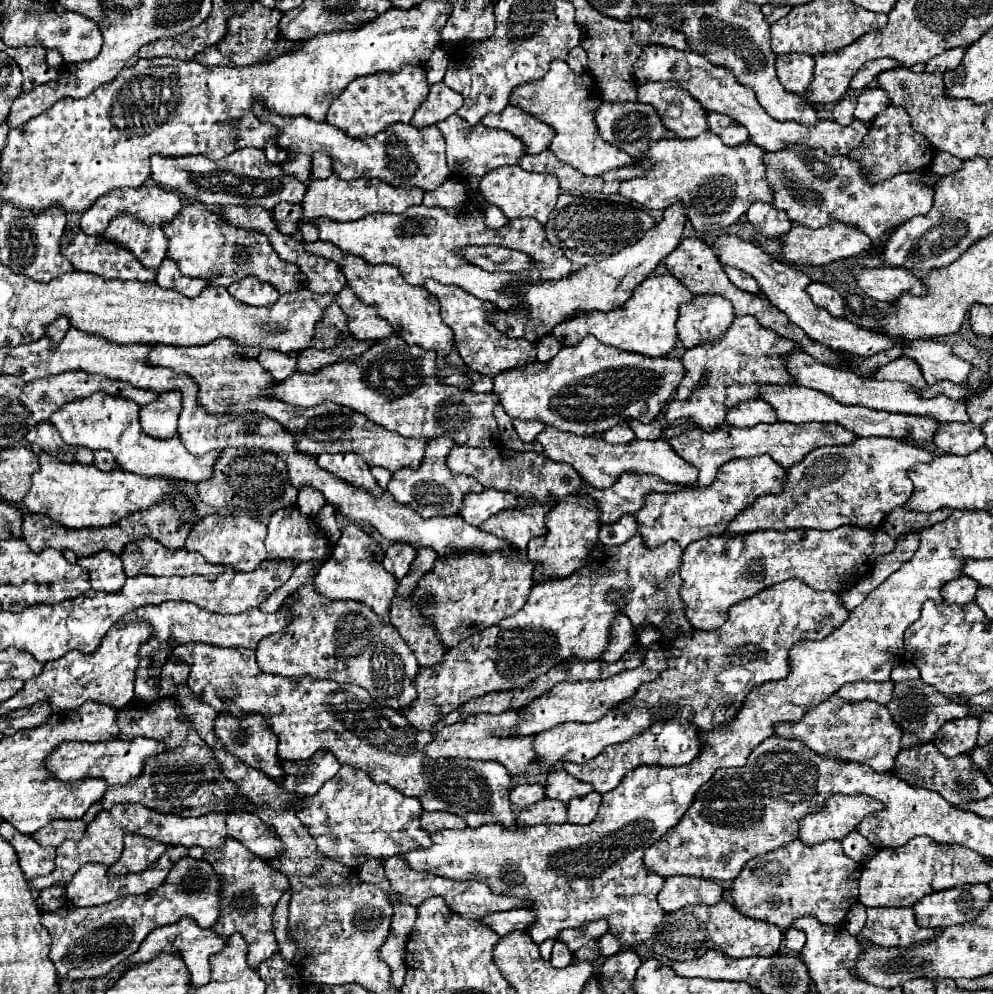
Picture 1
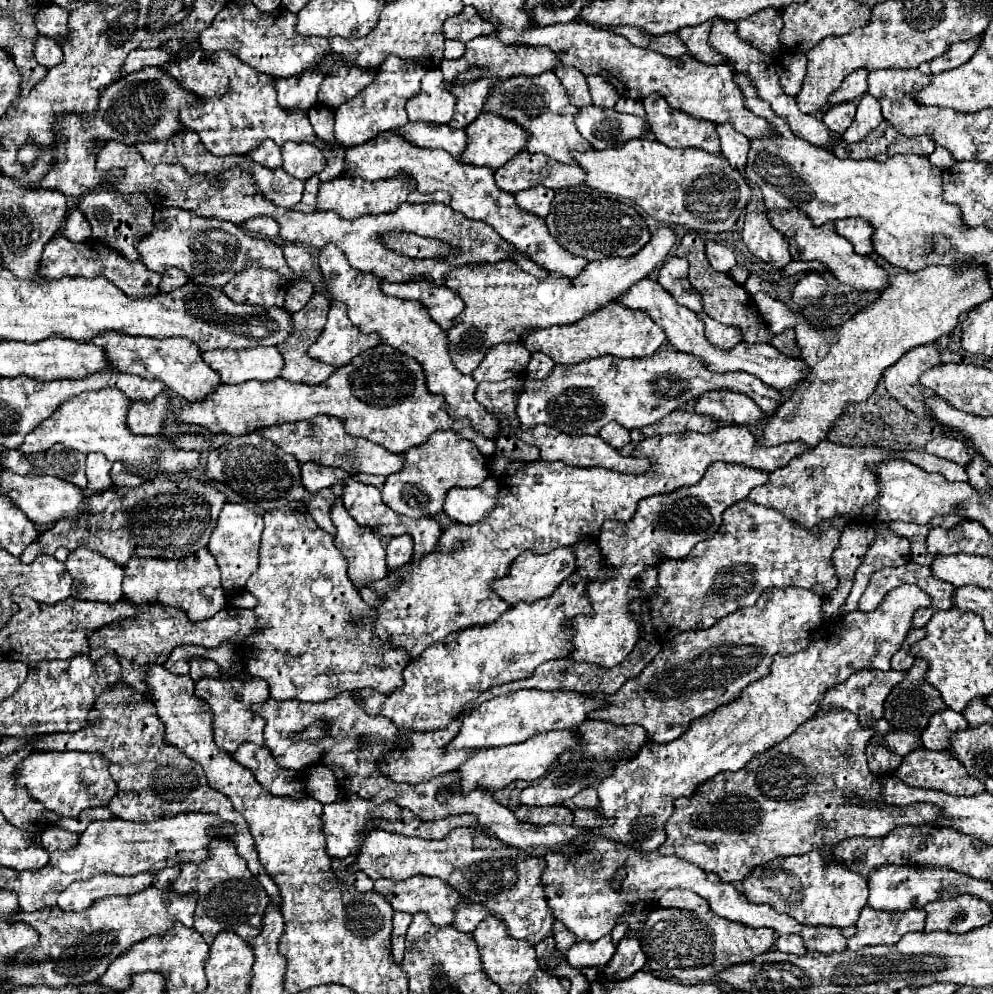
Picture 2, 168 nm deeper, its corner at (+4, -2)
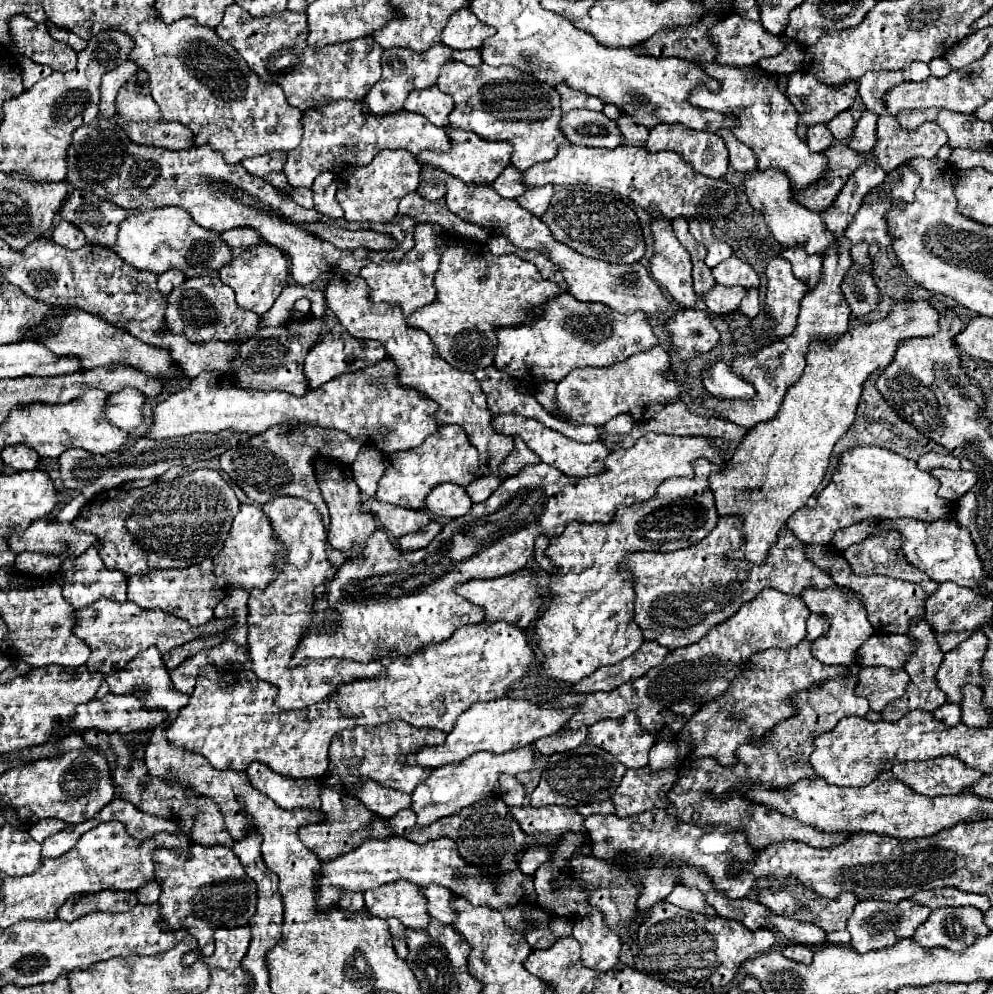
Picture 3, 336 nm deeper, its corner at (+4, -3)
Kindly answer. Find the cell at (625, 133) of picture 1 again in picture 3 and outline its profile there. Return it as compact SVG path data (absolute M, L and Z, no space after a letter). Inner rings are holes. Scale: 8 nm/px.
M575 109L563 115L561 129L573 145L613 149L623 143L623 135L615 121L599 111Z

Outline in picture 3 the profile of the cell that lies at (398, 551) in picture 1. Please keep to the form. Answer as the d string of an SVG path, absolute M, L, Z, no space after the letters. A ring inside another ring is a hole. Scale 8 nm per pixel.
M431 521L425 529L421 529L421 531L417 531L417 533L411 533L411 535L405 535L405 537L399 537L399 539L397 539L399 551L413 551L413 549L427 547L429 541L431 541L439 531L441 531L441 523Z

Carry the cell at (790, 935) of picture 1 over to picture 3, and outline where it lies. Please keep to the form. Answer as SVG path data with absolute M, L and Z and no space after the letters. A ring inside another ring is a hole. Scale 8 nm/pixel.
M787 945L783 949L783 955L793 959L793 961L799 961L799 963L811 963L813 961L813 951L811 951L811 947L805 947L805 945Z

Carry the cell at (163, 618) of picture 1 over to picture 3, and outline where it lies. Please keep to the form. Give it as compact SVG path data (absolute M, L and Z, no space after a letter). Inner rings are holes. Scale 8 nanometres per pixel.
M101 599L77 611L77 623L73 627L73 633L91 647L89 661L85 663L87 669L93 673L103 671L109 675L109 673L121 671L133 657L137 657L137 653L149 647L157 647L161 653L167 653L169 649L179 647L197 637L211 637L211 635L227 633L229 629L233 629L233 625L235 625L233 619L213 619L205 625L193 627L183 619L161 613L159 609L141 609L133 605L131 601L119 603L119 601Z

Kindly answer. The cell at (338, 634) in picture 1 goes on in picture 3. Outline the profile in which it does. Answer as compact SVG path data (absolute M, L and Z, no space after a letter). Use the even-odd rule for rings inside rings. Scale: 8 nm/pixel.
M277 497L263 505L263 513L271 521L273 539L285 547L285 553L275 557L273 569L277 577L265 589L251 589L249 591L249 657L251 657L251 671L271 683L277 685L279 695L275 705L281 709L303 709L313 703L329 699L341 685L363 677L377 677L385 673L385 667L379 659L369 663L345 661L345 659L325 659L325 661L305 661L305 665L297 665L297 669L289 669L289 661L297 651L297 643L305 637L307 631L317 629L329 633L335 621L317 621L315 611L315 587L327 585L331 577L335 577L337 567L327 557L327 529L321 523L319 511L303 499L297 497Z

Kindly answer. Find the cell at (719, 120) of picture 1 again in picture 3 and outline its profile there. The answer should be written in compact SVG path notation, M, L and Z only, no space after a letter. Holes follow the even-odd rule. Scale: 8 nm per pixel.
M721 129L717 135L723 137L723 141L725 141L727 149L729 149L729 165L735 171L751 173L755 169L755 165L757 165L757 159L753 155L753 151L745 143L737 141L729 129Z

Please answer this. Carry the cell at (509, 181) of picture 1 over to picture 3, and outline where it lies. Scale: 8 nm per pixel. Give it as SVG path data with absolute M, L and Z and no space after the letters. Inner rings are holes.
M545 185L545 187L533 187L533 189L527 189L523 195L519 195L515 201L525 207L529 213L541 217L547 207L549 207L549 201L551 201L551 195L553 195L553 185Z

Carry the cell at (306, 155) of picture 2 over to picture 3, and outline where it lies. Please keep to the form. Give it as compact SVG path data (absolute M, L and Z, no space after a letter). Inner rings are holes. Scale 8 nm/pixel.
M333 101L321 109L303 113L303 139L301 145L287 153L285 175L293 187L311 187L315 177L323 171L351 171L369 165L373 157L383 149L405 149L413 155L421 151L443 153L451 149L451 141L445 129L425 121L421 115L409 111L391 113L385 117L373 117L365 103Z

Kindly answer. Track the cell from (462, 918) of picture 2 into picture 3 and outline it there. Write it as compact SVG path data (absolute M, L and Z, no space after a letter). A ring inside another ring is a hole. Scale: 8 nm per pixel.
M429 885L427 889L423 889L427 901L429 901L429 915L439 919L441 923L447 923L447 925L453 925L453 921L457 919L457 913L453 913L453 901L455 901L455 895L441 887L441 885Z

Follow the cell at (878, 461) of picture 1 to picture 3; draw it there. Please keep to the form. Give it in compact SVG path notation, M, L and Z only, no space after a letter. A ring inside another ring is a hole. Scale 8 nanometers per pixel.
M931 469L929 471L933 477L939 479L941 489L939 497L945 497L949 501L957 501L961 495L965 495L977 481L975 473L971 471L949 471L949 469Z

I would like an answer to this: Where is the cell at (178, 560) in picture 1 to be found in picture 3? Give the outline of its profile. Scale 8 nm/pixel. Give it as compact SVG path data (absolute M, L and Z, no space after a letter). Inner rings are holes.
M205 559L189 569L157 569L147 575L127 579L127 599L143 609L161 609L175 617L189 621L191 625L209 623L215 617L215 607L223 599L223 591L217 587L213 573L213 559Z

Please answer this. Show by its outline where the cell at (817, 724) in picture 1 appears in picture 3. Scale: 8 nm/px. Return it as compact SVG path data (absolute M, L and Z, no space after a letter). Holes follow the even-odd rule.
M865 667L859 671L857 687L871 687L867 701L871 711L883 711L883 707L905 695L909 685L909 675L903 669L887 669L887 667Z

